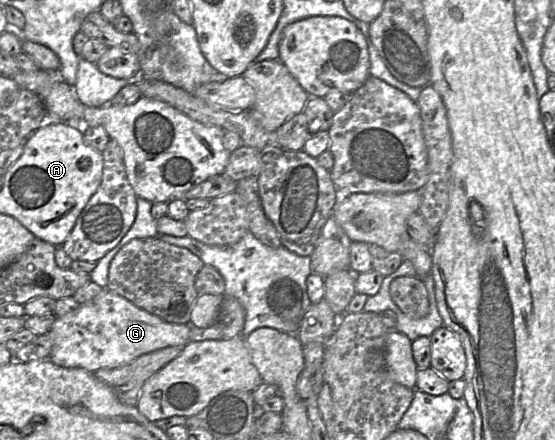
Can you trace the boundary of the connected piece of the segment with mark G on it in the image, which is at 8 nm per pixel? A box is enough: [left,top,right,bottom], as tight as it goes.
[47,289,190,373]

